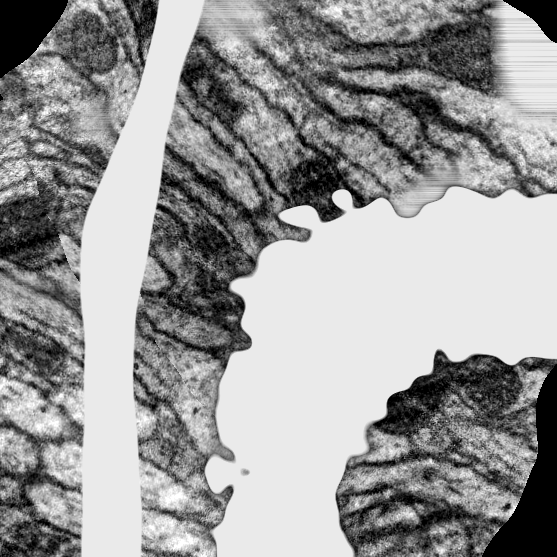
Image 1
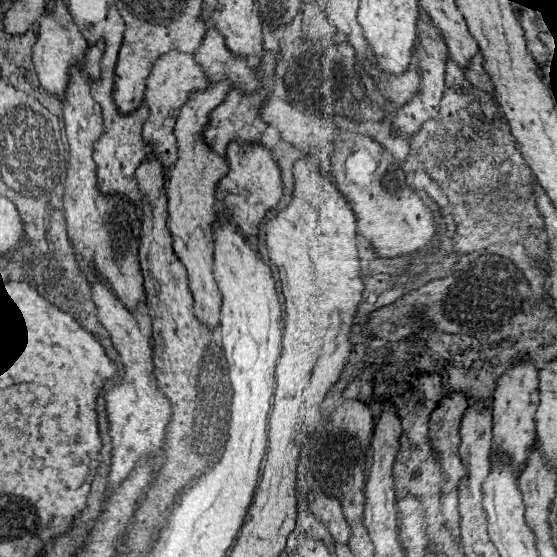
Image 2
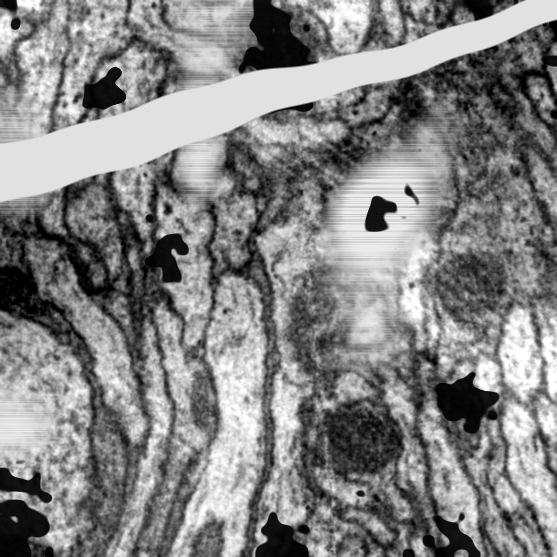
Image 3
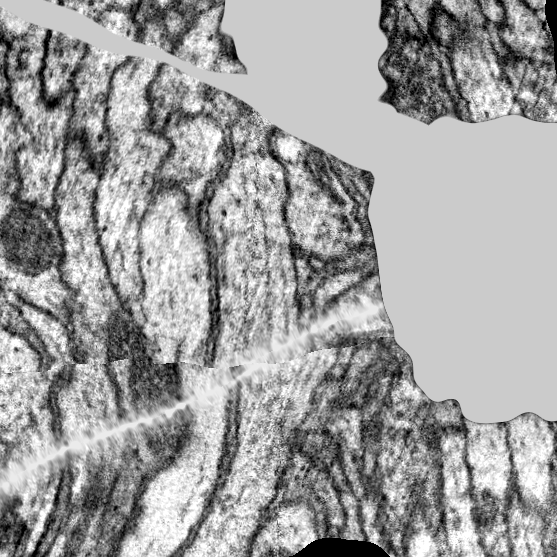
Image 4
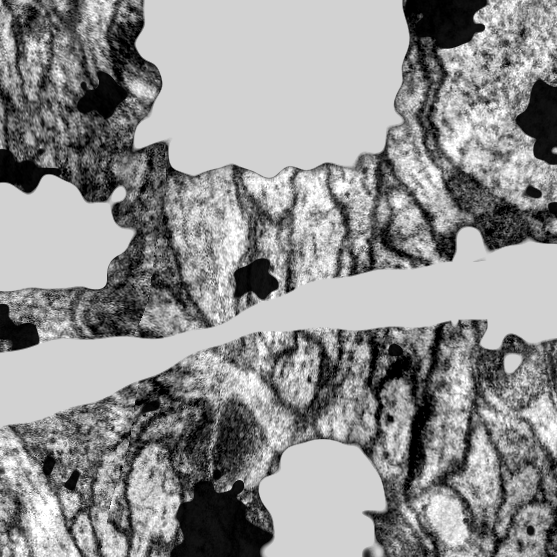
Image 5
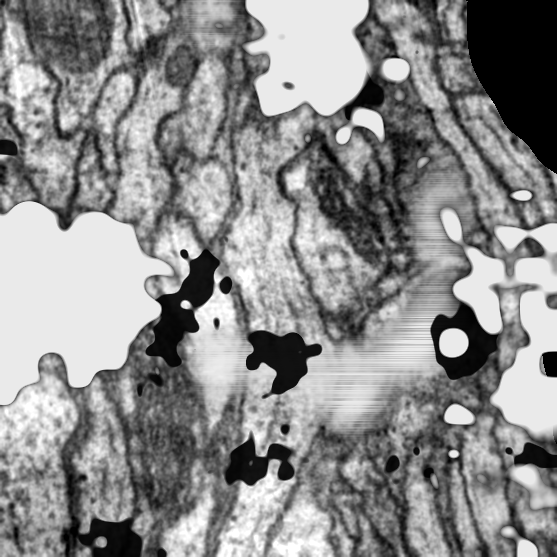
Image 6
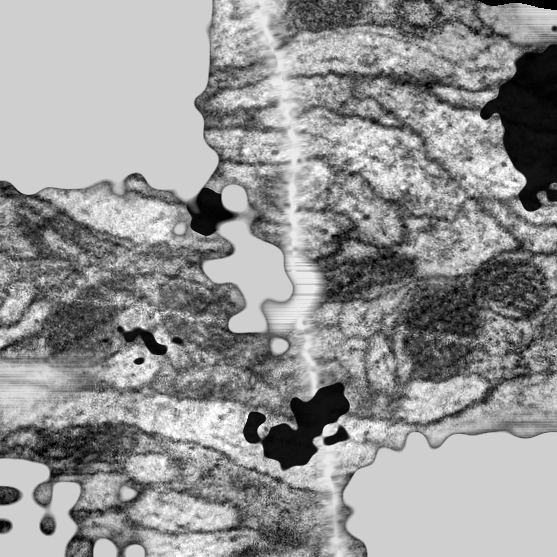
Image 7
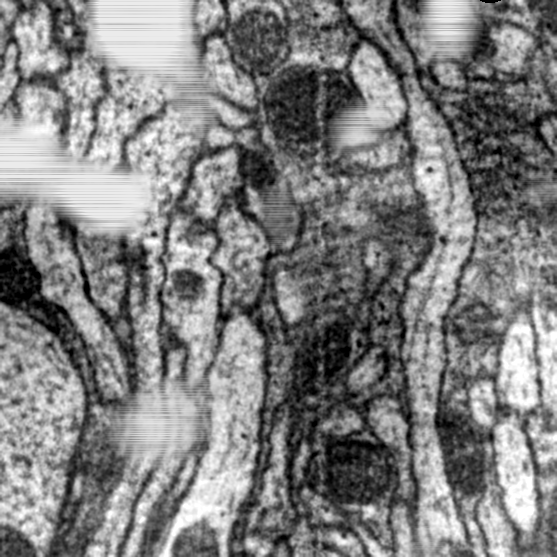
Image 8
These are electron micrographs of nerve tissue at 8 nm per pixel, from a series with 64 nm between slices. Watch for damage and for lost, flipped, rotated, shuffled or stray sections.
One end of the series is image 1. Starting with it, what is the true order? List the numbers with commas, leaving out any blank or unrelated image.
1, 7, 8, 3, 5, 2, 4, 6

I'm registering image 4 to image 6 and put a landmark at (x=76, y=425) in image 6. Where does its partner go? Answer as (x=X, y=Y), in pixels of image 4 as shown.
(x=68, y=377)

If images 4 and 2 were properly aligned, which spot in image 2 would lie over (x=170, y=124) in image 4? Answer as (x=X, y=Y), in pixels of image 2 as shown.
(x=234, y=140)

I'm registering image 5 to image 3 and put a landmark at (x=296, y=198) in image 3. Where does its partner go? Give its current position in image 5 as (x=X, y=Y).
(x=219, y=278)

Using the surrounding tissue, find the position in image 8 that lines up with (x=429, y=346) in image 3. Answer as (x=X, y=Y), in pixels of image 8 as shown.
(x=432, y=383)

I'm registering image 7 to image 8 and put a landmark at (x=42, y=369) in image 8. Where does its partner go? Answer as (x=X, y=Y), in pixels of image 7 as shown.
(x=227, y=40)

